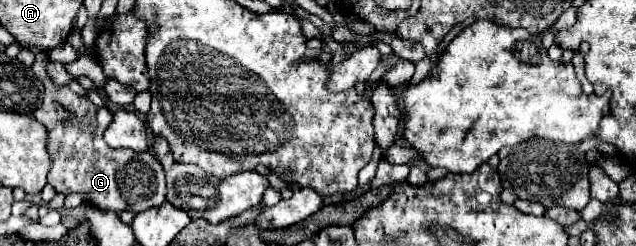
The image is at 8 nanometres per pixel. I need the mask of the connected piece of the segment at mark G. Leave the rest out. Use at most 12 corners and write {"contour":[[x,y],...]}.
{"contour":[[34,75],[48,129],[48,183],[102,211],[166,201],[148,151],[110,149],[108,107]]}

